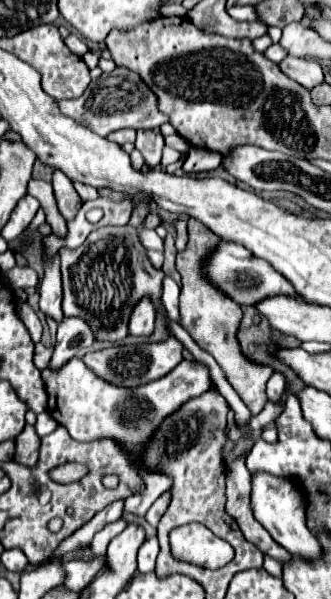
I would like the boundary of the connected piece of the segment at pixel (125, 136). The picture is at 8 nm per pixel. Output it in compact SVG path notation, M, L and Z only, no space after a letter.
M118 129L118 131L110 133L110 135L108 135L108 139L110 139L110 141L114 141L114 143L118 143L118 145L134 143L134 139L136 139L136 131L134 131L134 129Z

